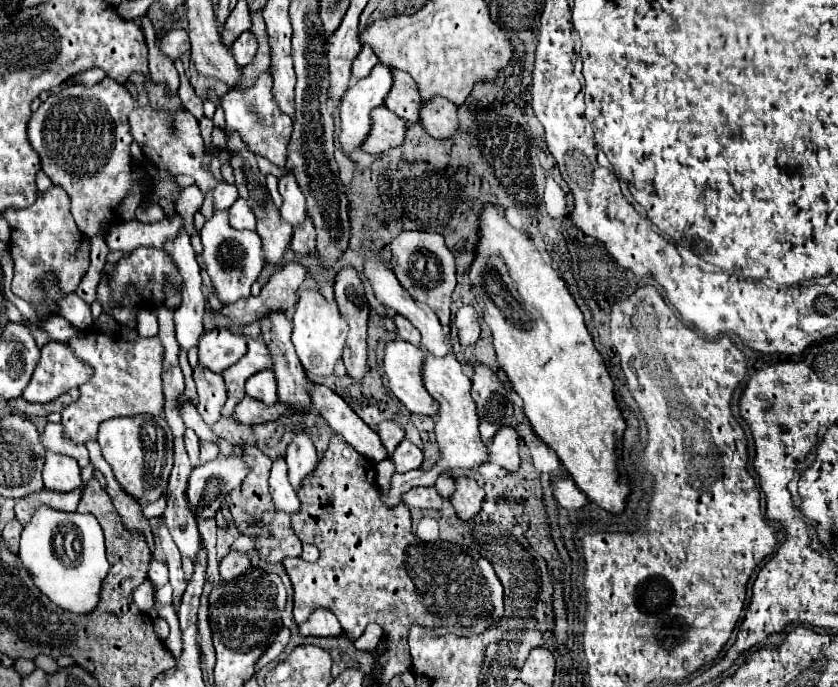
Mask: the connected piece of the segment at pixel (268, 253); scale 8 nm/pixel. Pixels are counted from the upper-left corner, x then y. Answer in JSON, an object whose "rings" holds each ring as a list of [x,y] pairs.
{"rings":[[[231,135],[227,137],[227,149],[233,153],[233,159],[231,159],[231,167],[235,171],[235,187],[239,189],[239,197],[247,199],[249,201],[249,207],[253,209],[255,217],[257,217],[257,233],[263,241],[263,249],[265,249],[265,261],[275,265],[275,267],[281,267],[283,265],[283,257],[289,249],[289,241],[293,237],[293,229],[289,229],[289,223],[285,225],[285,221],[281,219],[279,215],[279,209],[275,207],[267,187],[265,187],[265,175],[259,171],[255,159],[253,159],[253,153],[245,147],[245,143],[237,137],[237,135]]]}

